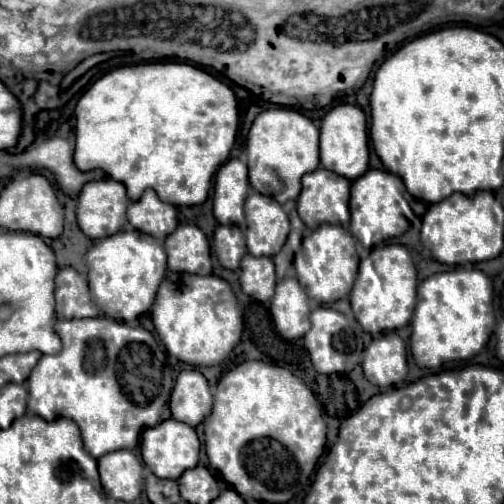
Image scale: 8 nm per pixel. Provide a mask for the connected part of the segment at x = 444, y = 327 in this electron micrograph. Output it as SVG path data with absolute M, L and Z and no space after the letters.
M454 269L424 279L418 291L420 299L410 335L410 351L416 365L436 369L448 361L464 361L480 353L494 331L490 277L478 269Z

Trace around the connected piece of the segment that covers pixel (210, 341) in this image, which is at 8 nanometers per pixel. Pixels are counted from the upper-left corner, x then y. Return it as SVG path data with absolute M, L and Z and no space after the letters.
M180 273L172 281L162 281L150 313L156 333L168 353L188 365L212 367L222 363L242 335L242 313L238 301L230 285L216 275L202 277Z

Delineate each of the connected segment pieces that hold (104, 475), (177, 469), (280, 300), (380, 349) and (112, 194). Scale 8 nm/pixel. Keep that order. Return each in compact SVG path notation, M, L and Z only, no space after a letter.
M128 449L106 453L98 459L104 493L118 501L136 501L142 493L142 463Z
M166 419L156 427L150 427L142 433L142 459L156 477L178 479L186 469L194 469L200 457L200 441L196 431L190 425L184 425L176 419Z
M298 279L278 281L270 311L276 329L284 339L300 339L308 331L308 295L300 287Z
M396 333L374 339L364 351L362 369L366 379L382 389L400 385L408 373L404 341Z
M114 179L90 181L78 197L78 225L90 239L104 239L126 225L128 195Z

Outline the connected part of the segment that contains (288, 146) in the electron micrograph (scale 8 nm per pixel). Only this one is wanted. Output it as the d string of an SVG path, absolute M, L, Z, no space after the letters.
M266 109L262 111L248 133L246 157L250 171L250 185L262 193L274 197L278 203L286 203L300 195L300 179L312 173L318 165L318 127L294 109Z

